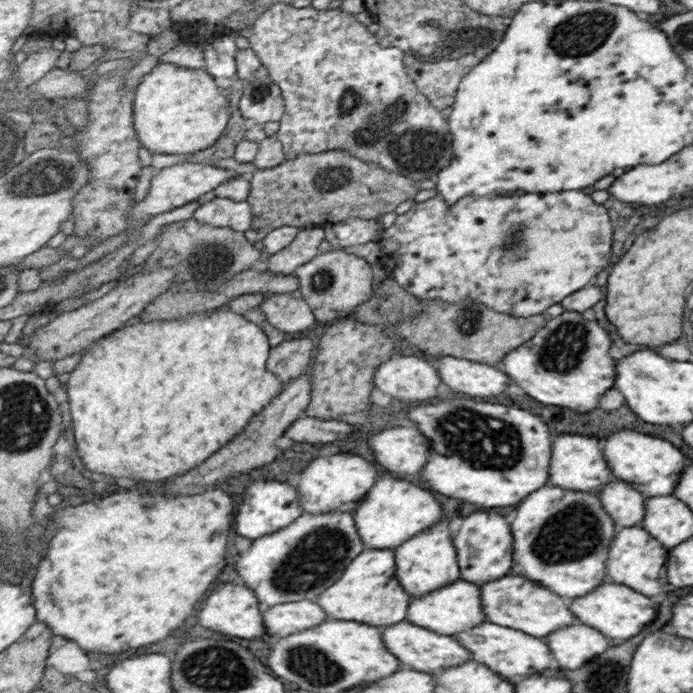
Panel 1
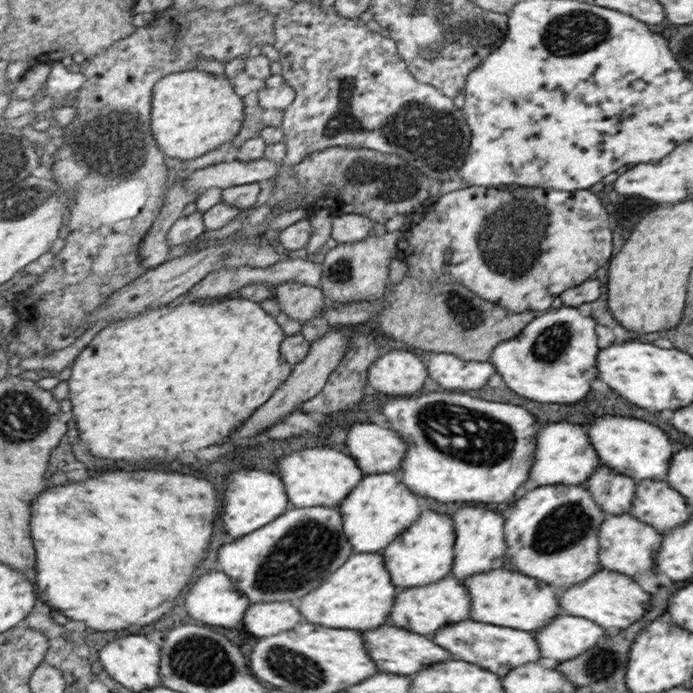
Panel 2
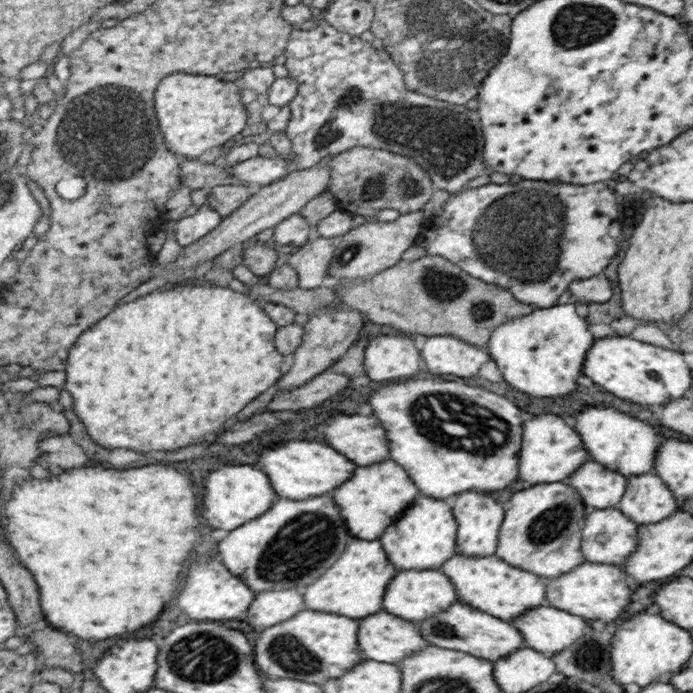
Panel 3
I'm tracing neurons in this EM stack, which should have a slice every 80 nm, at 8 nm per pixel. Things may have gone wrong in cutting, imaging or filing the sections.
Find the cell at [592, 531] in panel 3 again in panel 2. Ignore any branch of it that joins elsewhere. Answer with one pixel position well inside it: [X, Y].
[628, 546]

